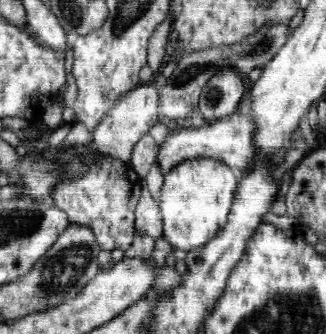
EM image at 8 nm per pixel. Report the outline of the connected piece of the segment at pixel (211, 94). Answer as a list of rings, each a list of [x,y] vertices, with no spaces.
[[[231,68],[220,70],[206,82],[204,90],[200,92],[197,111],[206,122],[230,116],[236,112],[248,89],[246,77]]]

